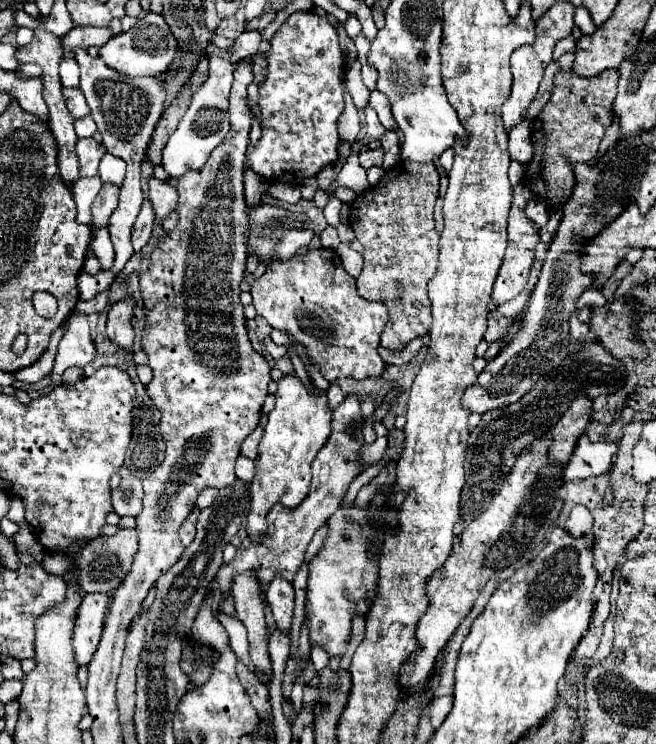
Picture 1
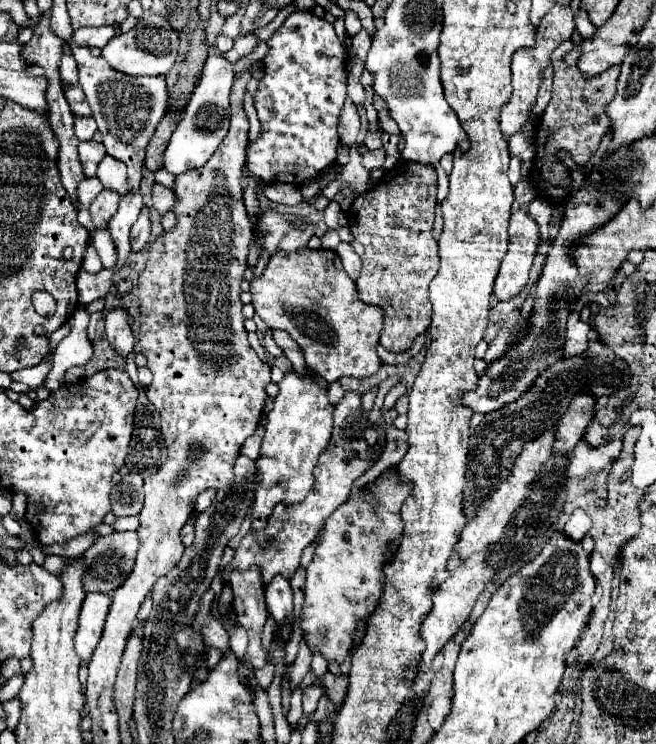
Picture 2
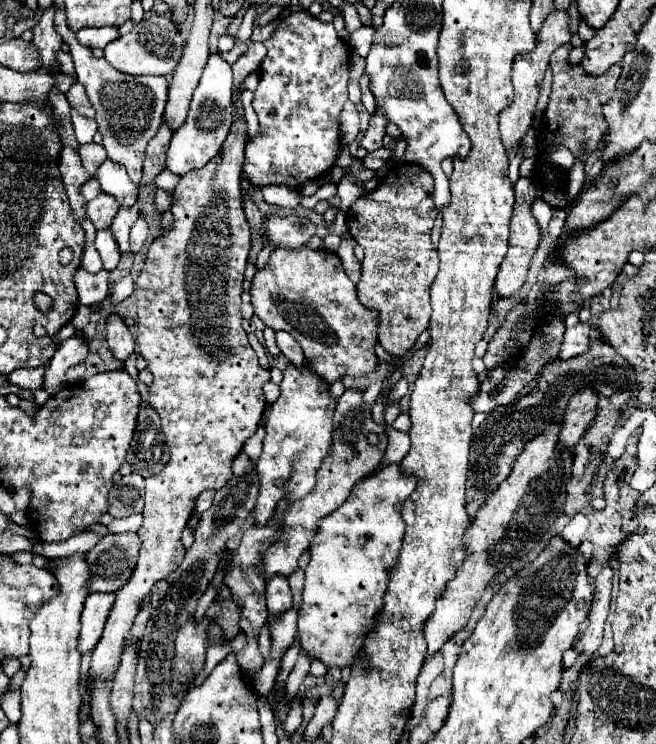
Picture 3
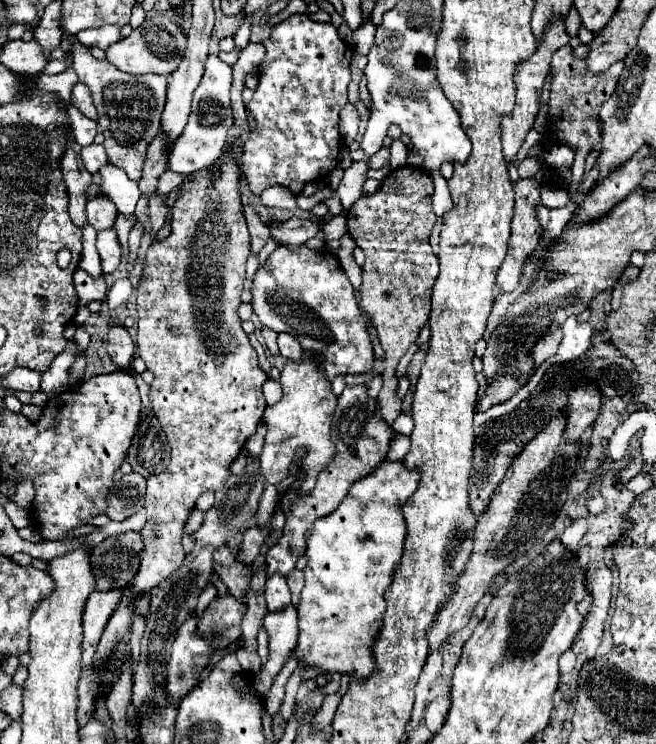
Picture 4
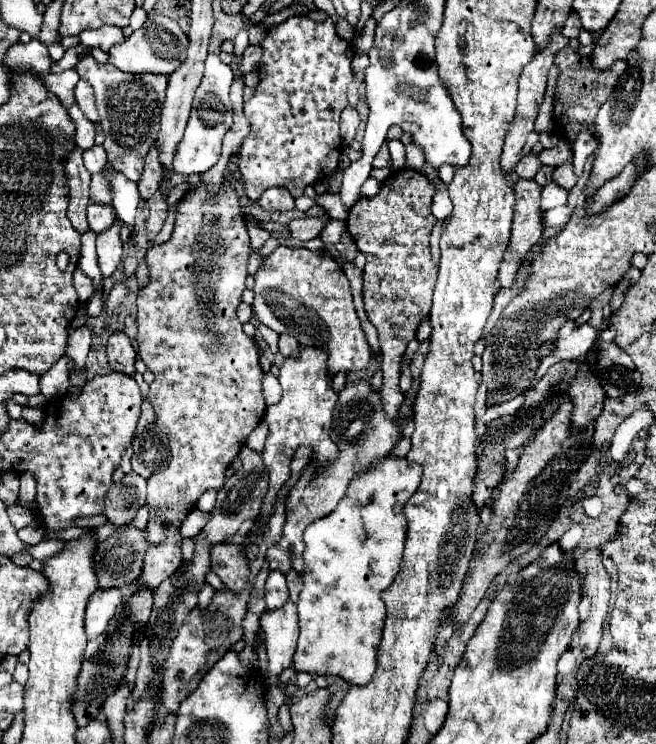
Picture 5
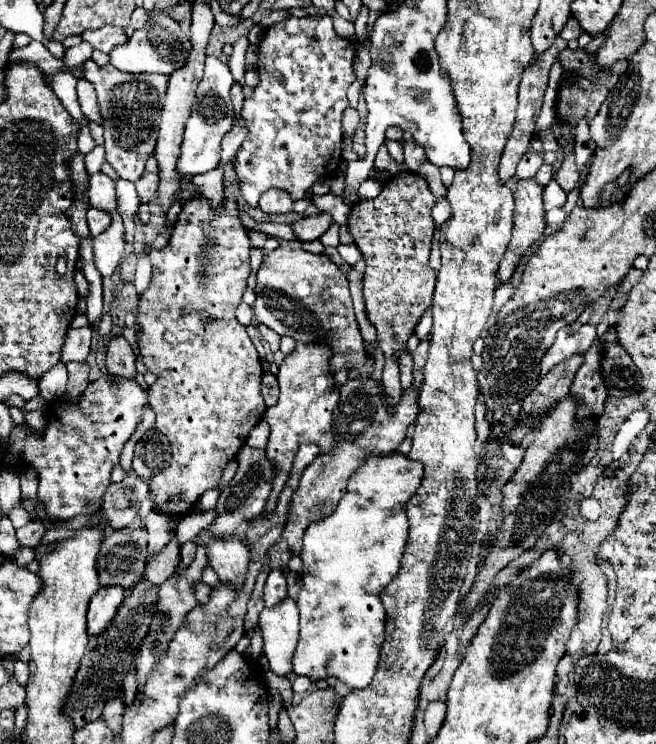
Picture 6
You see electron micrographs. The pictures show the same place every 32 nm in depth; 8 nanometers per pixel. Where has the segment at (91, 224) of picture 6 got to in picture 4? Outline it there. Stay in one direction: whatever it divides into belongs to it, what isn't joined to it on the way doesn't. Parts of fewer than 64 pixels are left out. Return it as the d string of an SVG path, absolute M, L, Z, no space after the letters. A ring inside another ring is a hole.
M90 198L86 206L86 214L88 214L88 224L92 224L96 232L114 226L114 220L118 216L116 206L108 198Z

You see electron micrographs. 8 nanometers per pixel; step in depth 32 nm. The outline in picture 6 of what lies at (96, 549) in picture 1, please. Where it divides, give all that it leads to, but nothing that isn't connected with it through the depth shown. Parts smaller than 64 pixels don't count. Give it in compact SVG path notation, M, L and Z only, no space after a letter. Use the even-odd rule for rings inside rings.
M136 520L136 524L112 532L104 540L104 552L98 556L98 576L102 586L132 588L146 568L148 530Z

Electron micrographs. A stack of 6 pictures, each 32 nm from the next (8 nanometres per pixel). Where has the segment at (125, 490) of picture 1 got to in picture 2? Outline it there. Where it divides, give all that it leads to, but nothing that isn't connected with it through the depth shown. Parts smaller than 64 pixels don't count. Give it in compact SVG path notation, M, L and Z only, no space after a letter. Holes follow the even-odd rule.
M138 474L122 476L120 484L116 484L112 488L110 502L112 502L112 514L116 518L140 514L142 502L144 502L144 498L142 498L142 478Z

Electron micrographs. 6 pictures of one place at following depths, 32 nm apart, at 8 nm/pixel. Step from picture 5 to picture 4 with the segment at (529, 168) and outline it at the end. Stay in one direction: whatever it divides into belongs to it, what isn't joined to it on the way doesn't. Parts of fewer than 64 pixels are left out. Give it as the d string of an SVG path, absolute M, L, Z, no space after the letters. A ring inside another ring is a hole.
M526 156L520 164L518 164L518 174L520 178L534 178L534 174L540 170L540 160L534 156Z

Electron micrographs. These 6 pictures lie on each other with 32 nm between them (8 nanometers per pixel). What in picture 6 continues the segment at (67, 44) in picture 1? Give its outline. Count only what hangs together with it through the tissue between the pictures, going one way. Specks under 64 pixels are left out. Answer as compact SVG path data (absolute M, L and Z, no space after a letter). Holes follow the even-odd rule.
M102 26L98 30L88 30L82 34L82 38L104 54L108 54L114 46L128 42L124 28L118 28L118 26Z

